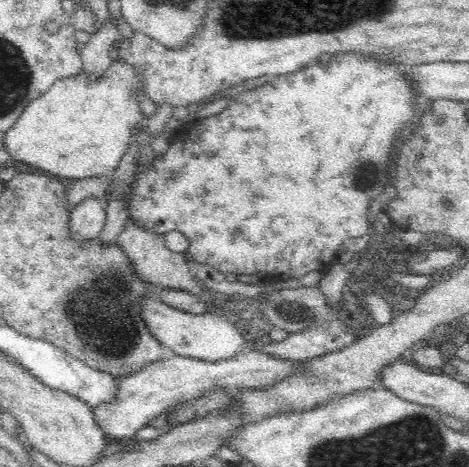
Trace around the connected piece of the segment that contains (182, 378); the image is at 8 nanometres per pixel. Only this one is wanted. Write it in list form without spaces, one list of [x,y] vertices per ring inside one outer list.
[[[250,346],[245,351],[239,352],[234,358],[226,358],[216,362],[200,360],[199,358],[183,357],[180,355],[160,359],[156,362],[147,364],[142,370],[118,377],[118,396],[116,396],[116,400],[114,400],[114,402],[106,402],[106,404],[102,402],[102,404],[94,406],[94,408],[92,408],[92,411],[94,411],[94,419],[96,419],[96,425],[104,430],[104,433],[107,435],[115,436],[120,439],[132,437],[136,435],[143,426],[148,425],[153,418],[158,417],[159,414],[166,413],[168,408],[172,408],[172,406],[178,406],[178,404],[196,400],[198,396],[208,394],[208,392],[214,390],[214,388],[234,391],[237,389],[270,386],[288,375],[303,373],[305,371],[305,364],[303,364],[303,362],[304,360],[274,358],[273,356],[268,356],[264,352],[260,352],[253,346]]]

